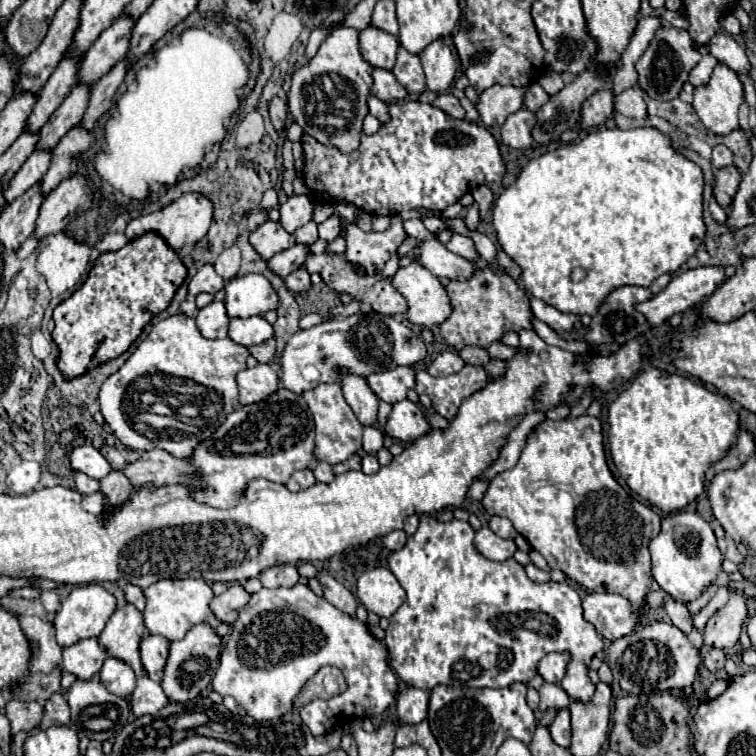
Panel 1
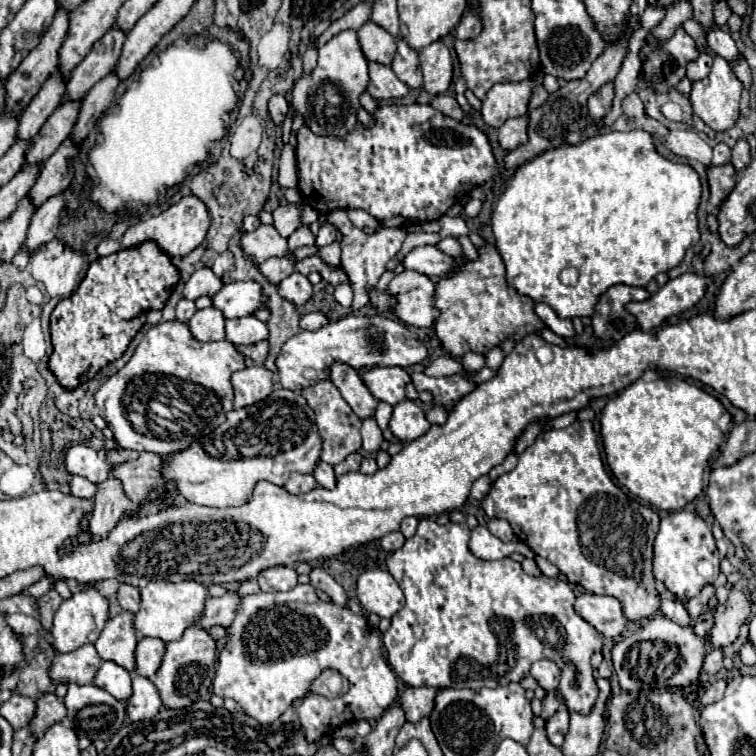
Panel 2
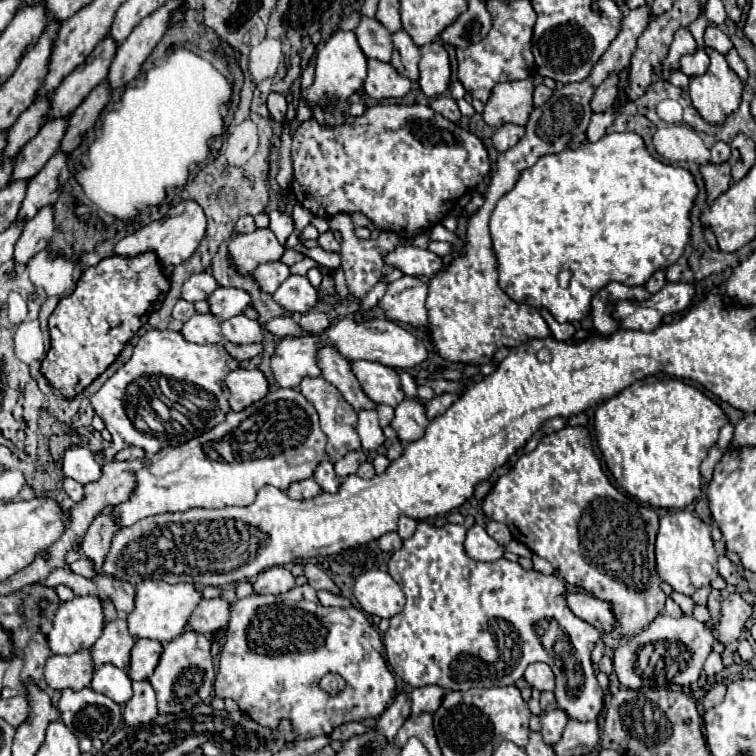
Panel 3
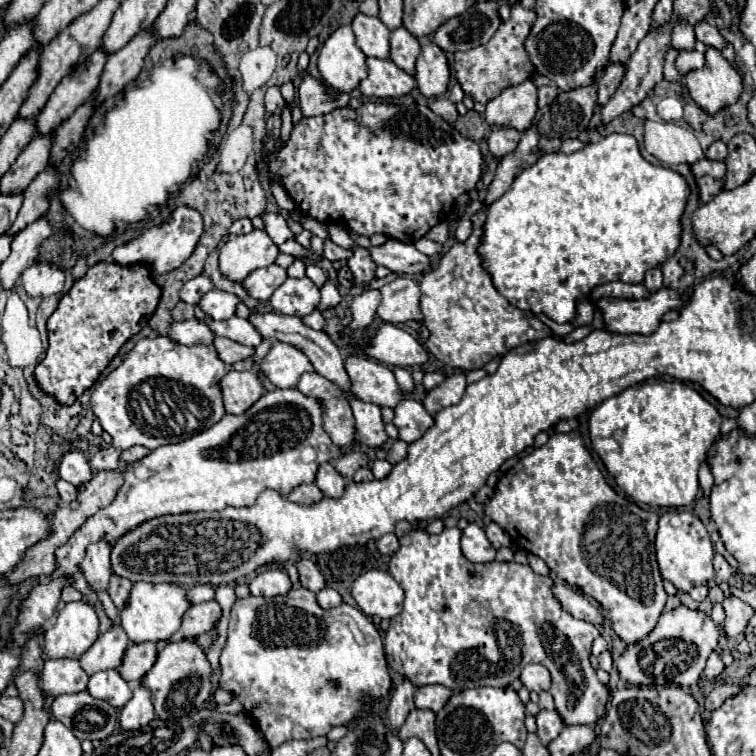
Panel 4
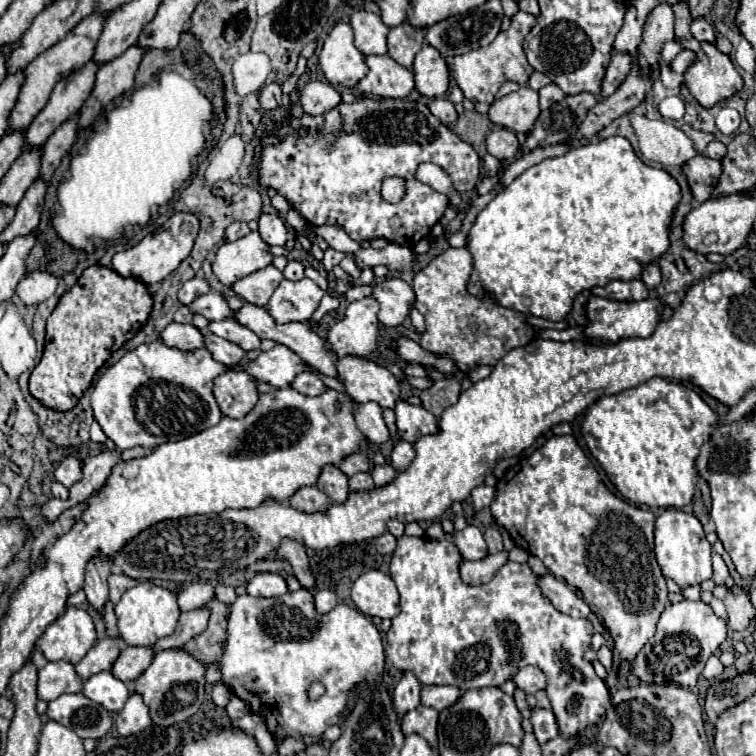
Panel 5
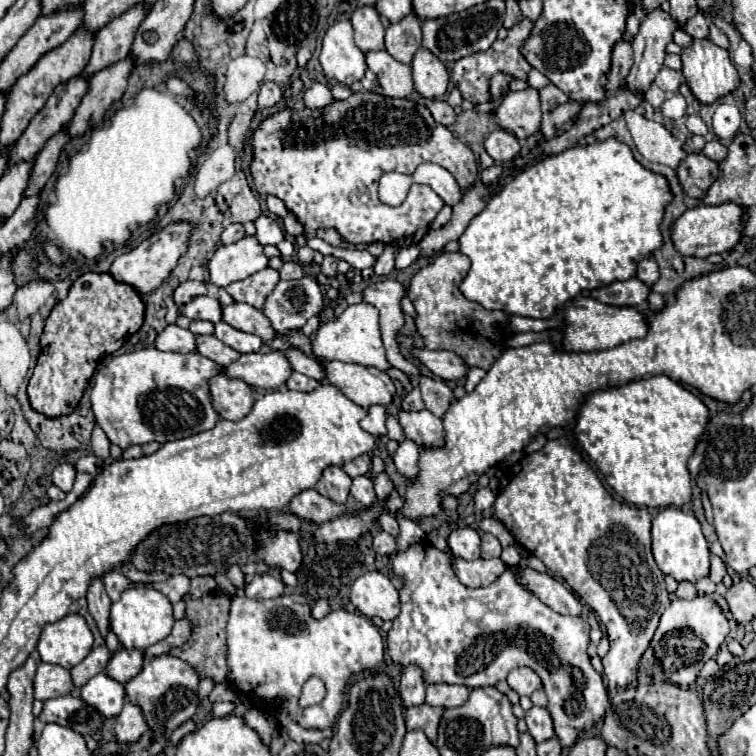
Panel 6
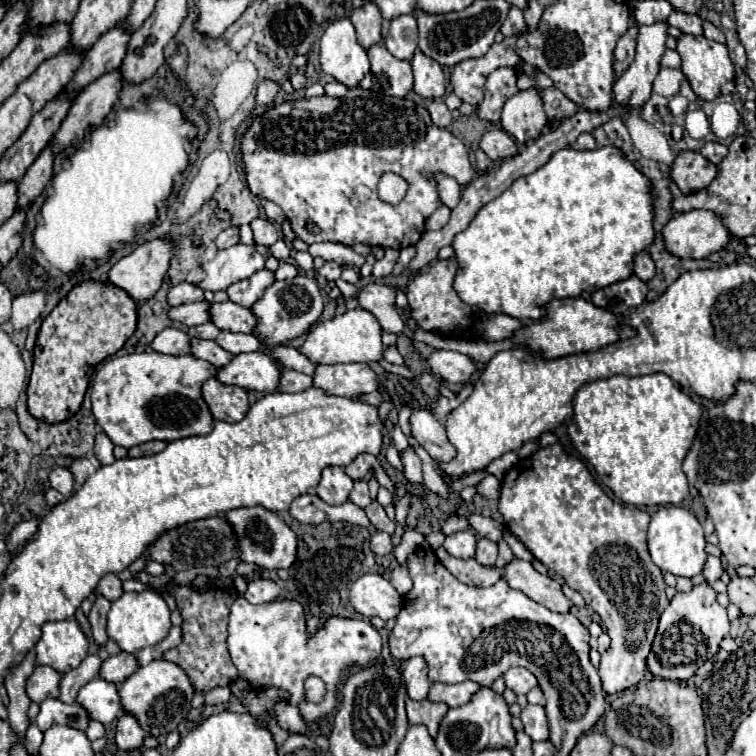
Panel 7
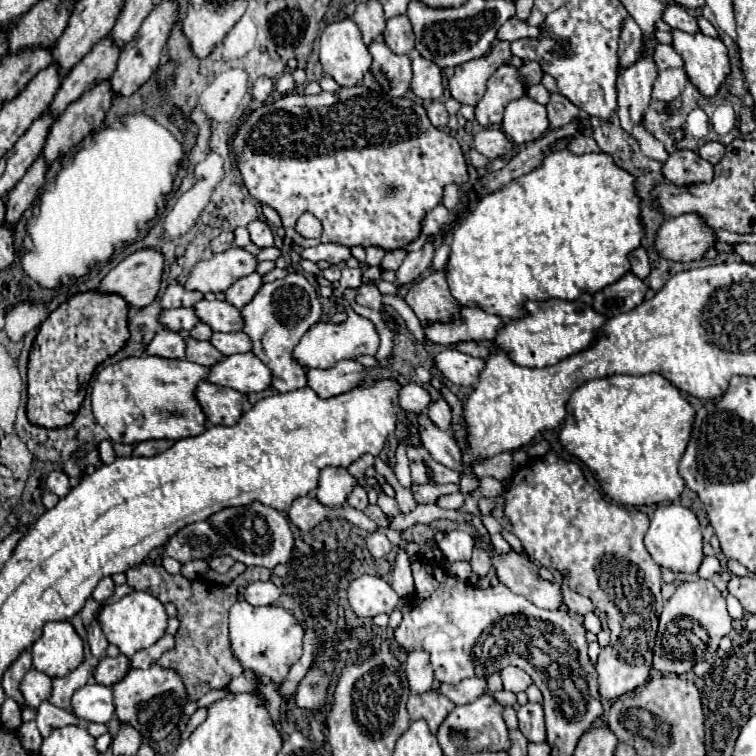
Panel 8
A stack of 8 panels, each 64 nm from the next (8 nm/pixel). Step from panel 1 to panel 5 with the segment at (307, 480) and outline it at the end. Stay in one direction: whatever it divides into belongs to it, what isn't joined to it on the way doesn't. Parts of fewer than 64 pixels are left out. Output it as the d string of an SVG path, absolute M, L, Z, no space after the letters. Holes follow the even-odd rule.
M306 486L306 488L300 488L290 498L290 506L306 514L316 514L316 512L326 512L332 506L332 502L316 486Z

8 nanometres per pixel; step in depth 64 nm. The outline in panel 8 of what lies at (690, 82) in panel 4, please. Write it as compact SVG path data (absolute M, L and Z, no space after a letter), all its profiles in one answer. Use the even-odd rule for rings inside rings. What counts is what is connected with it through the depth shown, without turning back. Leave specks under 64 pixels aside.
M672 30L672 46L682 56L684 70L700 94L714 96L730 72L724 42L704 36L702 32L686 34L682 30Z

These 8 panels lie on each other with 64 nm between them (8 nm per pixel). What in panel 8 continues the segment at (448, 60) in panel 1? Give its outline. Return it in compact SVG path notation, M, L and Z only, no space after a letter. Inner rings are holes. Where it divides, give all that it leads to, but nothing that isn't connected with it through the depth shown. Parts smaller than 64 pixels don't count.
M412 52L412 92L422 100L438 100L444 94L442 88L442 74L436 64L424 60L418 52Z

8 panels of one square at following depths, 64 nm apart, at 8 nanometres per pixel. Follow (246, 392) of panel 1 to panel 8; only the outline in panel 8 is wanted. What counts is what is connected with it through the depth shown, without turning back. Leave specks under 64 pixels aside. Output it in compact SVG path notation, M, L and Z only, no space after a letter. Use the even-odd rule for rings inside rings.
M200 382L196 388L196 400L210 424L232 426L242 416L246 396L232 388Z

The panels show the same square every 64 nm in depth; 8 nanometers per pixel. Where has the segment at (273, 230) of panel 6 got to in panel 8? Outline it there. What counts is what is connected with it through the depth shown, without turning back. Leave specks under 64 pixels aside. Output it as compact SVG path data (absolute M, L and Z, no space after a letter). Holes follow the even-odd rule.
M254 220L250 222L248 226L248 232L250 232L250 240L258 246L258 248L270 248L274 246L274 234L270 230L270 226L262 220Z

